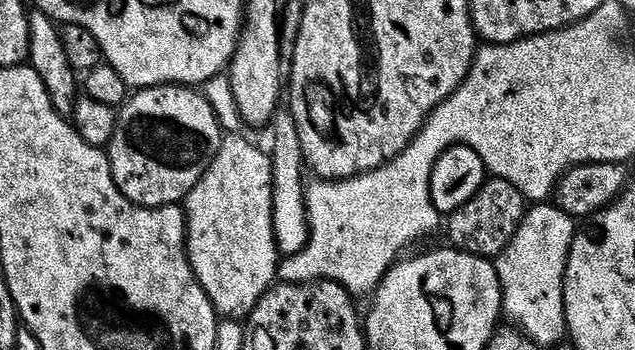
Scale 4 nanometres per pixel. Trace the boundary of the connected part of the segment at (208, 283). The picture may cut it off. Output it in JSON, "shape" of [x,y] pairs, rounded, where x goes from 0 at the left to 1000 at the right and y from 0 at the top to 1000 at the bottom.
{"shape":[[[323,494],[291,566],[288,594],[310,620],[304,646],[294,657],[291,706],[304,789],[329,851],[329,869],[350,909],[391,909],[406,854],[424,834],[439,791],[439,726],[430,669],[427,589],[420,583],[420,540],[405,540],[405,529],[332,529],[332,500]]]}

